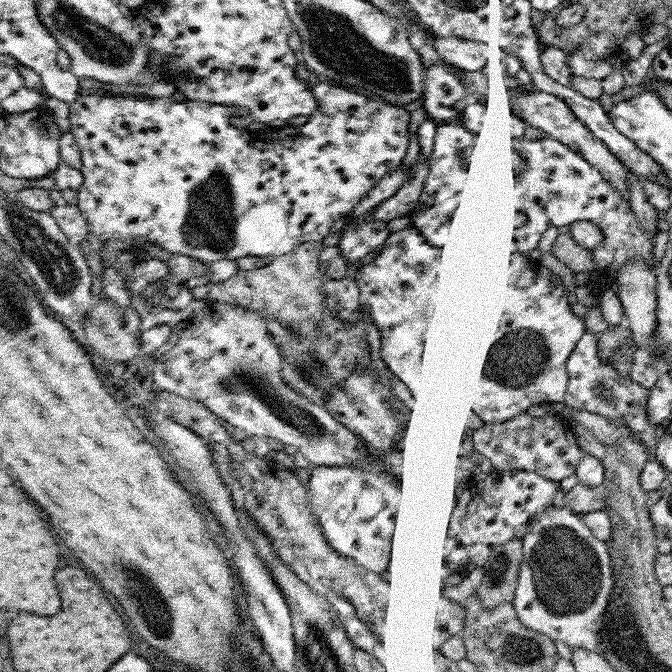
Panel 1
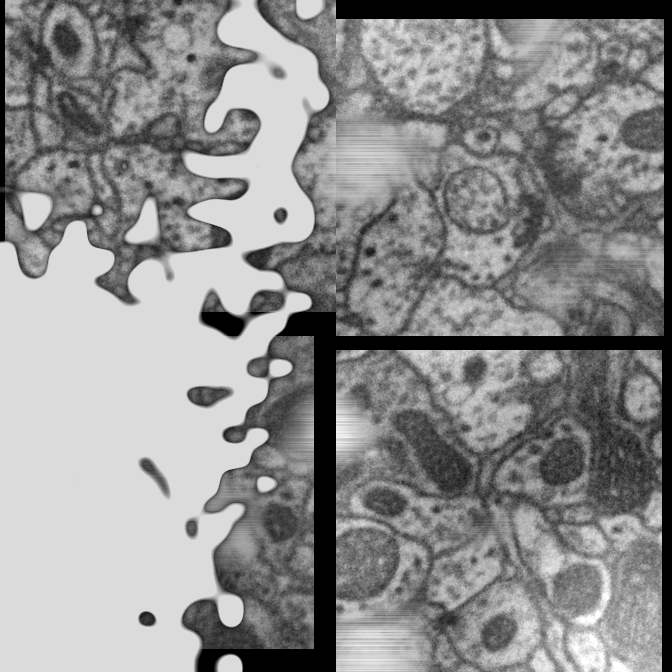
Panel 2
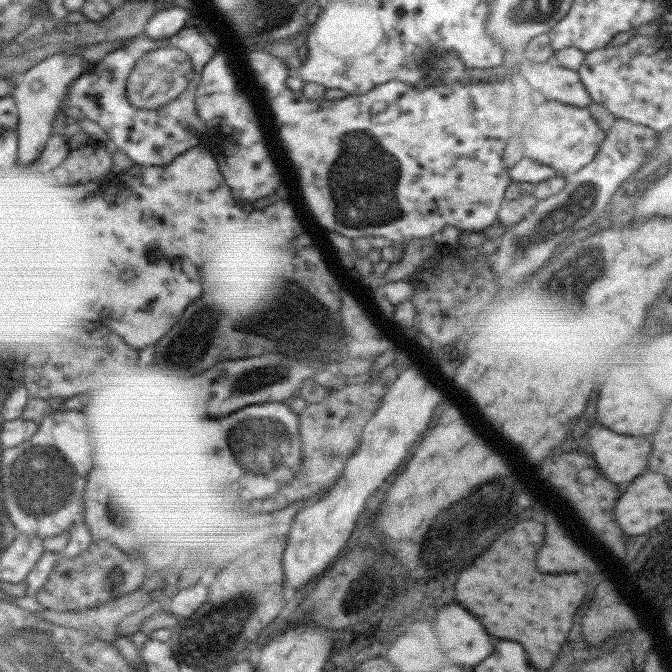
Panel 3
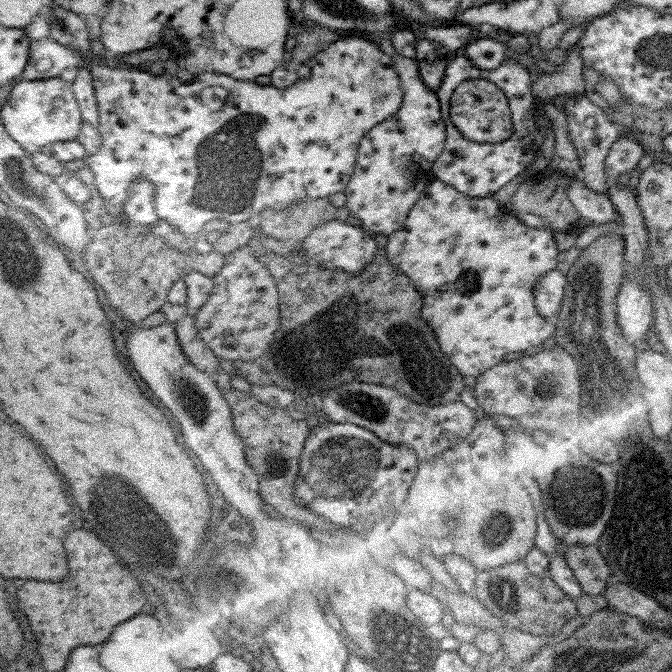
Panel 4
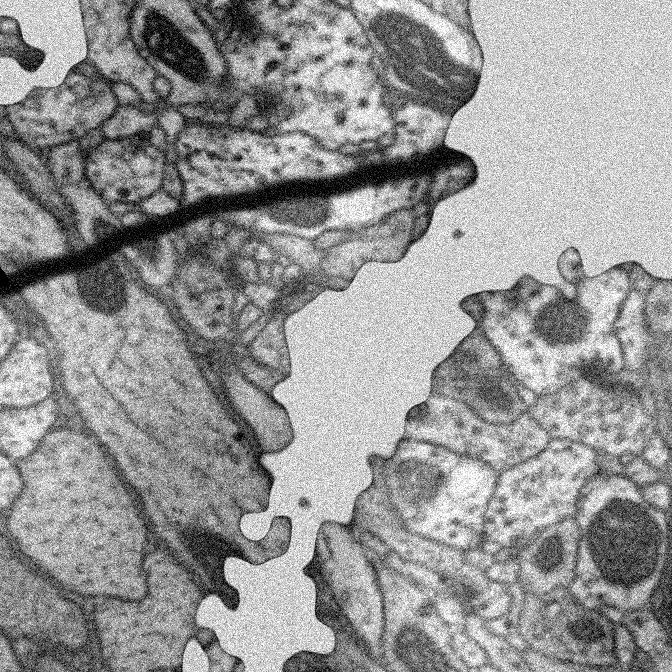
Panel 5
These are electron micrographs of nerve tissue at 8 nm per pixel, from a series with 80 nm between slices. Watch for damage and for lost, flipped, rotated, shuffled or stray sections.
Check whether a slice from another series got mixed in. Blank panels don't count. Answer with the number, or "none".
none

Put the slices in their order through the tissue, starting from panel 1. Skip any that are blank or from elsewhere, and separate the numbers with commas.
1, 5, 3, 4, 2

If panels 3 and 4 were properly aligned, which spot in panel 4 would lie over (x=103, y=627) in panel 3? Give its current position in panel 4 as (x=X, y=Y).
(x=507, y=639)

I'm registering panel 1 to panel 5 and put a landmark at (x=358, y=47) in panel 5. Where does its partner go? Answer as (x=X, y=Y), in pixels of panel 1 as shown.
(x=273, y=27)

